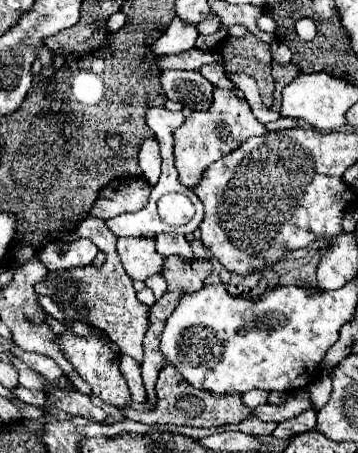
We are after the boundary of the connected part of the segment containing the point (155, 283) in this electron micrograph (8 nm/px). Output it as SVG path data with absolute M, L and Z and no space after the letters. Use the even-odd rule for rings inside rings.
M155 275L155 277L147 277L147 283L145 283L151 291L153 291L153 295L155 295L155 299L159 299L163 293L165 293L165 289L167 289L167 285L165 285L165 281L163 281L163 277L161 275Z

